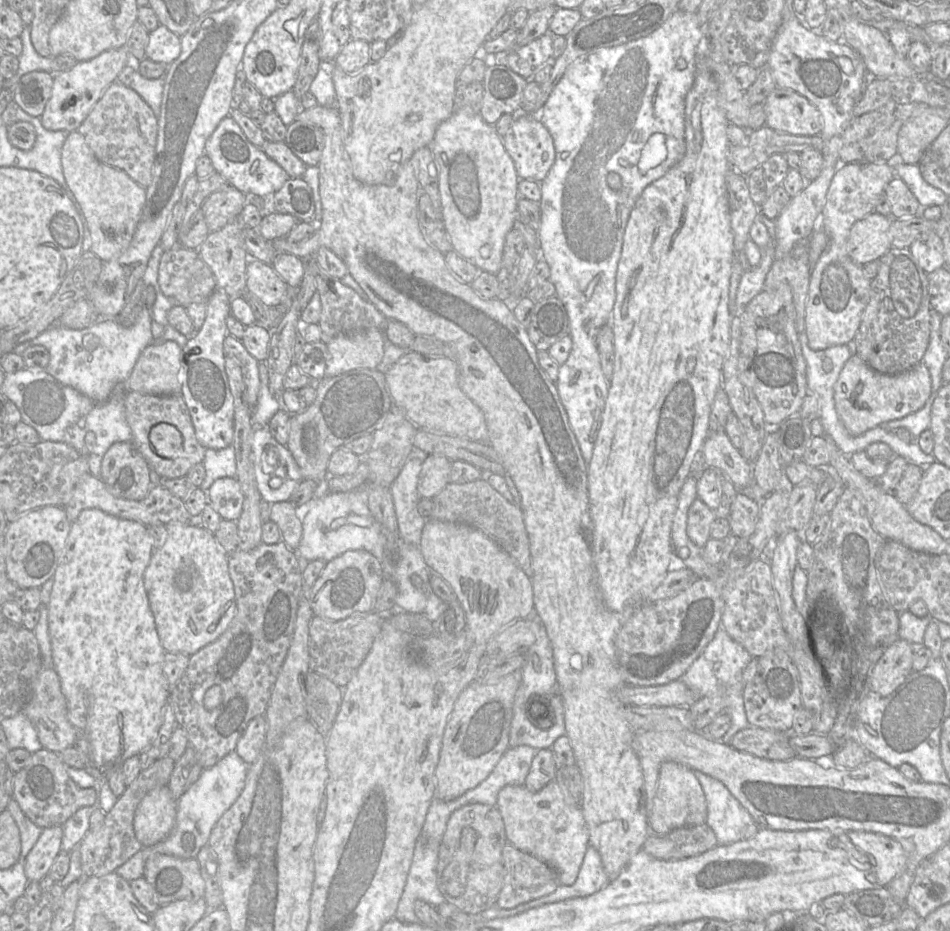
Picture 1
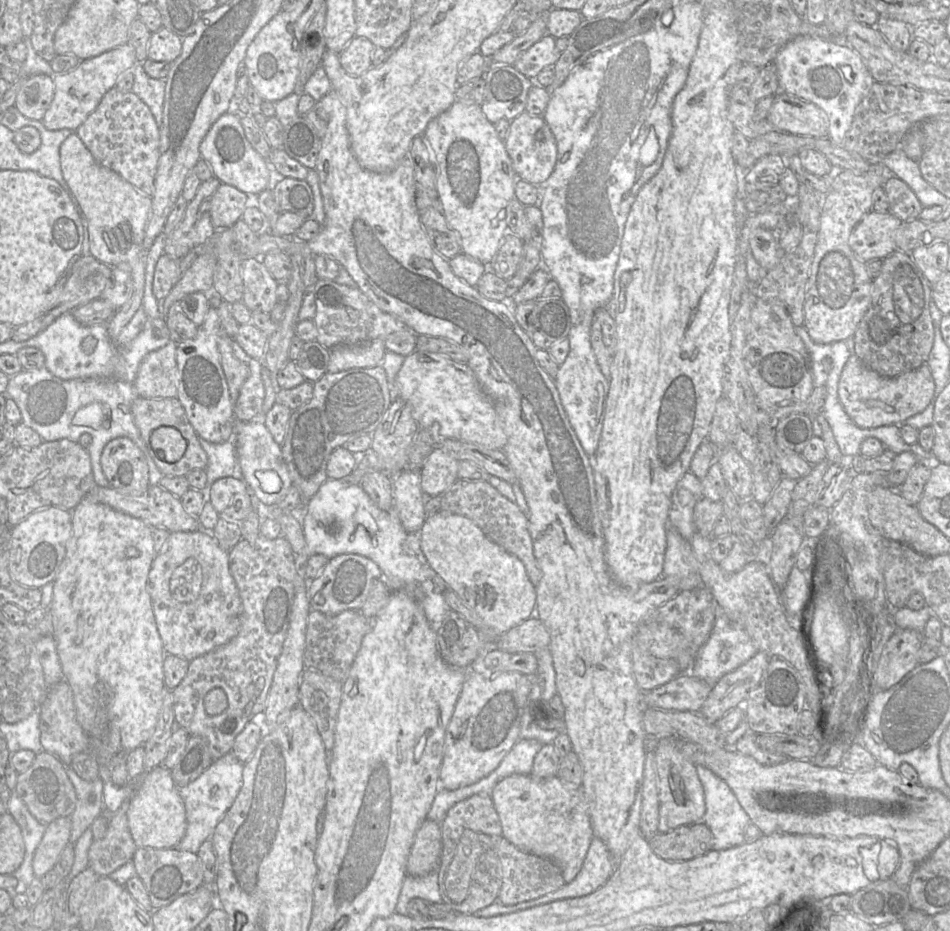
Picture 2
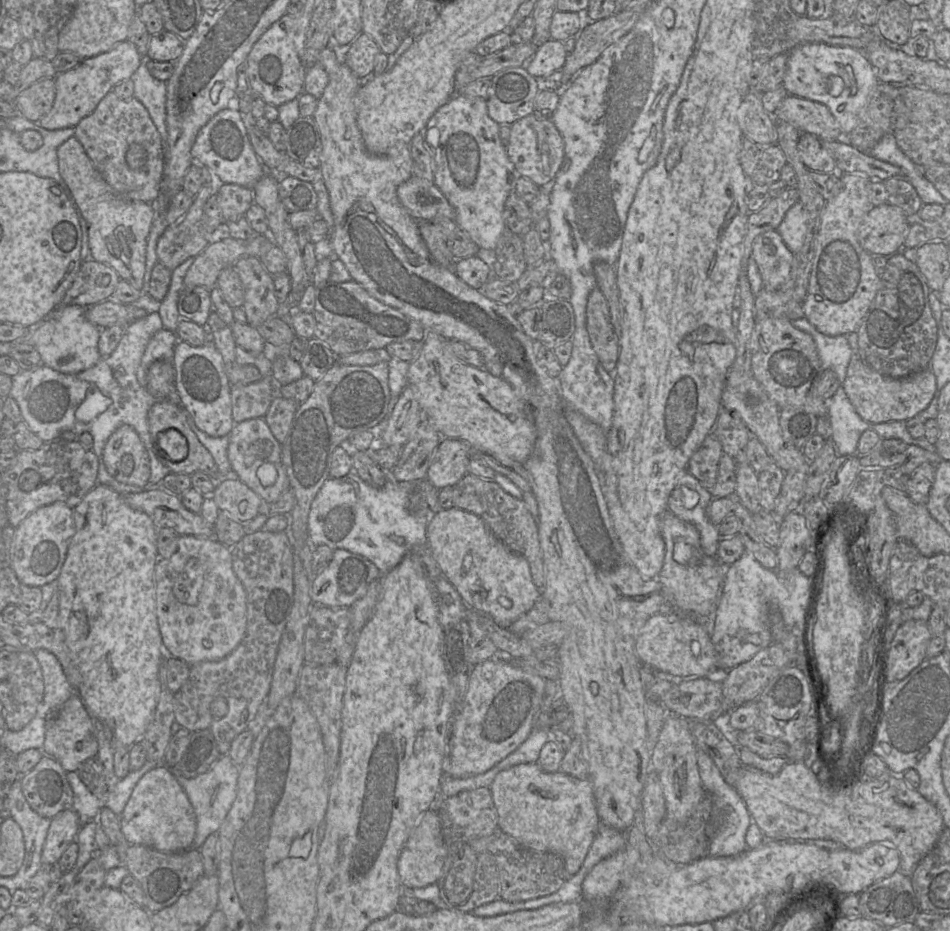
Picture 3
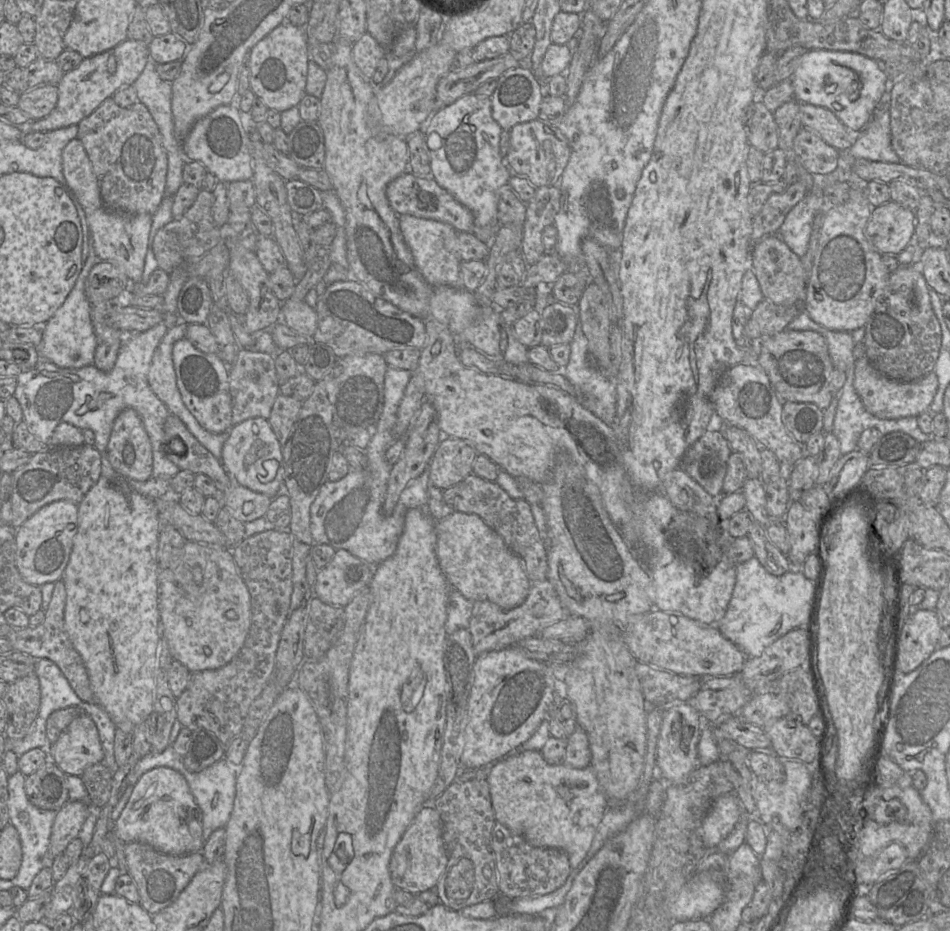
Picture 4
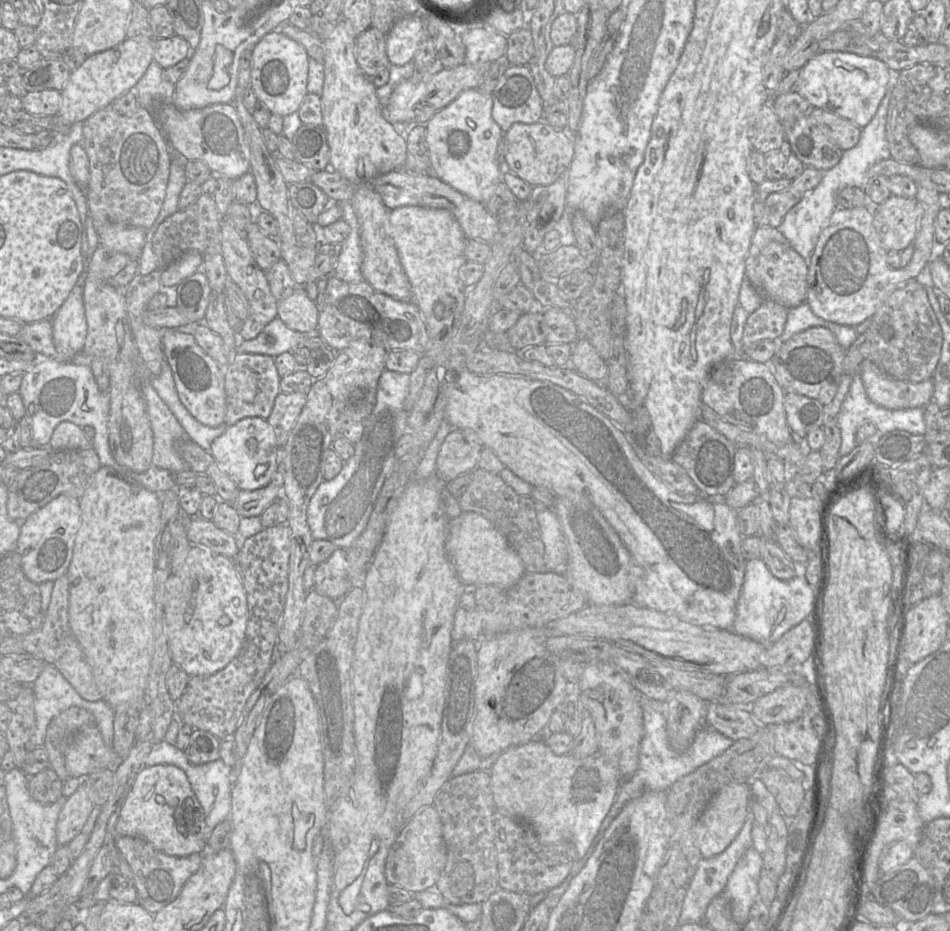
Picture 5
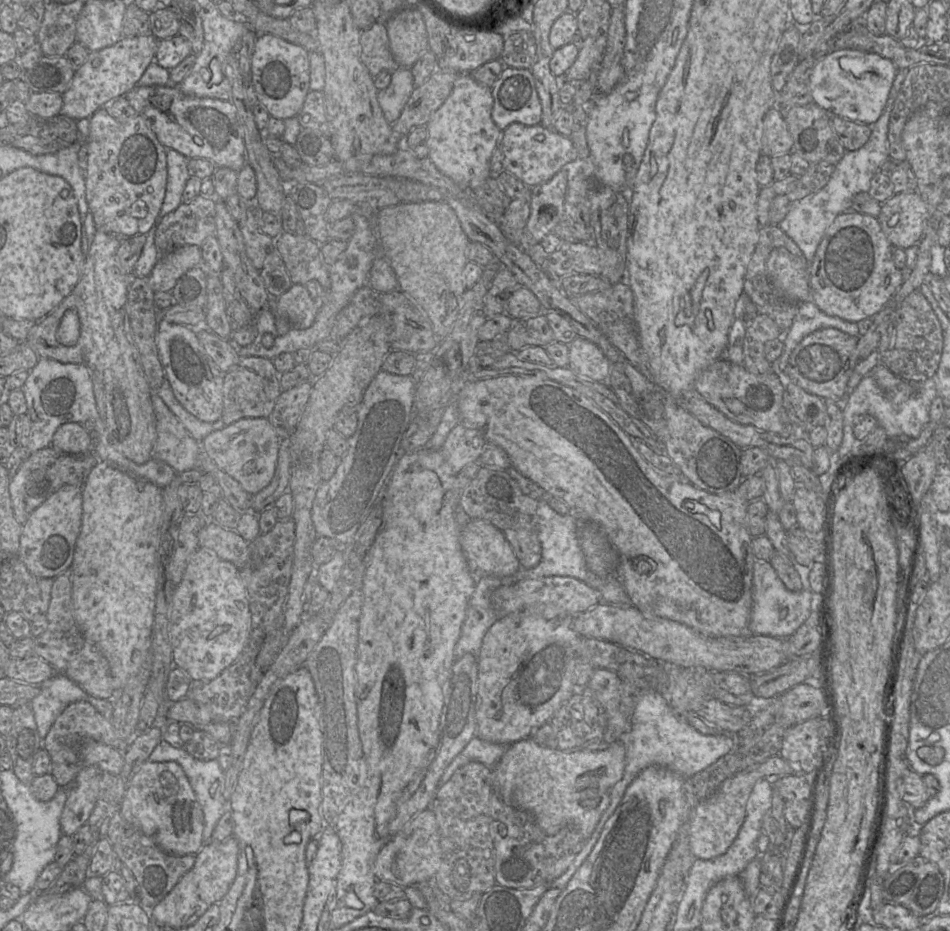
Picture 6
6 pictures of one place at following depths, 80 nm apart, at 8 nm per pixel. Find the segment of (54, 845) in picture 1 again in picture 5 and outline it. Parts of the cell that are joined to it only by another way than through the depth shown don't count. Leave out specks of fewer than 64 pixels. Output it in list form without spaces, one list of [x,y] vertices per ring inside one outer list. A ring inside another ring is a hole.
[[[82,780],[78,789],[65,799],[65,804],[59,813],[56,824],[58,846],[68,845],[82,832],[94,806],[86,791],[85,782]]]

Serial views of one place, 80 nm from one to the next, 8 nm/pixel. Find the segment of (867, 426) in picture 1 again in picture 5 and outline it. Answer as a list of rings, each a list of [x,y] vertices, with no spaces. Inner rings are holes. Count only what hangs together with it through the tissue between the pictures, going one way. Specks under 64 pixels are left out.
[[[868,358],[859,364],[858,373],[869,399],[881,407],[893,410],[926,407],[932,401],[932,378],[919,383],[898,380]]]

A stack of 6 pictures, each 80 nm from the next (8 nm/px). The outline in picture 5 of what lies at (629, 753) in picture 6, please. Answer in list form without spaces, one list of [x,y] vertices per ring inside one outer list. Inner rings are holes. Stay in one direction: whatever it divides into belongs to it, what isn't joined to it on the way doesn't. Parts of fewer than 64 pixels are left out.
[[[640,695],[640,704],[643,710],[643,737],[639,746],[639,763],[637,770],[631,777],[620,784],[615,800],[608,811],[608,814],[603,819],[599,831],[585,856],[577,859],[572,866],[570,873],[561,884],[548,891],[533,894],[531,898],[531,908],[545,897],[560,897],[564,894],[570,881],[584,867],[594,852],[598,842],[603,837],[604,832],[609,827],[610,823],[629,801],[645,792],[666,792],[676,781],[707,764],[712,759],[729,749],[734,743],[730,738],[717,732],[711,726],[708,726],[706,729],[701,728],[697,731],[691,746],[685,752],[677,753],[671,748],[667,737],[667,702],[650,699],[645,695]]]

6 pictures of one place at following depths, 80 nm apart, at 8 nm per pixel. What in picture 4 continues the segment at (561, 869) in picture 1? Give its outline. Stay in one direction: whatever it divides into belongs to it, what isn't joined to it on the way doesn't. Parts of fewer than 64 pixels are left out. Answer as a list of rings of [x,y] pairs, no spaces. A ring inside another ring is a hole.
[[[541,751],[508,753],[494,763],[487,777],[496,821],[538,848],[564,851],[575,869],[587,855],[597,828],[608,809],[591,765],[576,769],[547,763]]]

